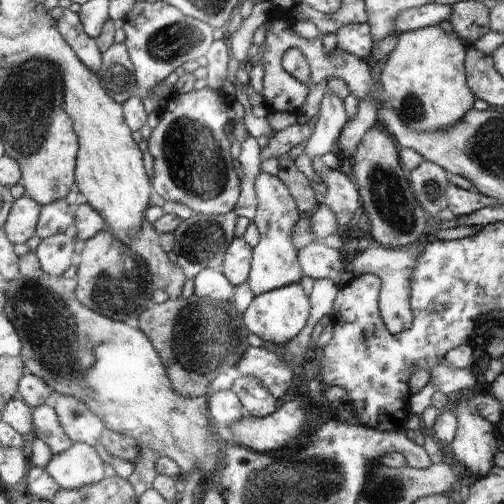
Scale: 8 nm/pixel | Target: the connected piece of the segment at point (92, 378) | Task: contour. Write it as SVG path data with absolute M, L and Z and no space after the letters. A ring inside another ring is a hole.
M21 272L16 278L7 281L9 289L6 291L4 312L13 320L22 337L22 358L28 371L45 378L55 392L75 396L83 403L88 403L105 420L107 428L139 440L141 459L136 463L136 472L128 479L135 486L139 497L155 488L159 475L157 460L162 457L172 457L177 461L183 468L185 479L190 472L194 472L196 466L201 467L202 476L207 481L219 478L220 474L216 470L218 454L225 444L217 436L215 423L212 421L209 403L211 395L184 398L182 393L174 390L173 380L153 340L139 326L134 327L124 321L116 322L104 316L104 313L94 312L89 306L82 304L77 295L79 281L77 276L73 279L55 279L48 273L38 279L30 279Z

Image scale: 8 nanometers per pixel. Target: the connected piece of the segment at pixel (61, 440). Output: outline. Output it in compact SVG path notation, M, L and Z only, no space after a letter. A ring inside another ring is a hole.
M40 405L35 411L35 436L45 440L55 454L68 450L75 442L62 424L58 411L49 405Z

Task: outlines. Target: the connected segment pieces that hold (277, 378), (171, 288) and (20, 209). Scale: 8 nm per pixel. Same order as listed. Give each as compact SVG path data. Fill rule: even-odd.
M251 347L245 350L236 369L242 377L254 377L275 397L282 399L286 394L295 371L291 365L264 347Z
M145 218L142 228L131 236L128 244L149 262L156 288L166 289L172 299L182 297L189 276L182 265L170 260L168 251L161 243L161 234L153 222Z
M30 194L15 201L4 226L14 244L25 244L32 236L37 235L42 209L43 206Z

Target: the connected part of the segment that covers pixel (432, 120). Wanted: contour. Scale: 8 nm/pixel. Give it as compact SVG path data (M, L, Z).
M430 25L415 31L398 33L397 39L398 42L396 43L395 49L387 56L388 59L379 75L385 104L392 107L394 112L397 112L397 115L401 117L402 122L416 132L441 131L443 128L449 127L451 124L457 123L460 119L464 118L466 112L468 112L472 108L472 104L474 104L475 93L467 81L467 70L464 70L464 60L467 60L466 46L458 40L458 35L454 31L450 31L450 34L448 34L448 31L444 32L440 25Z

